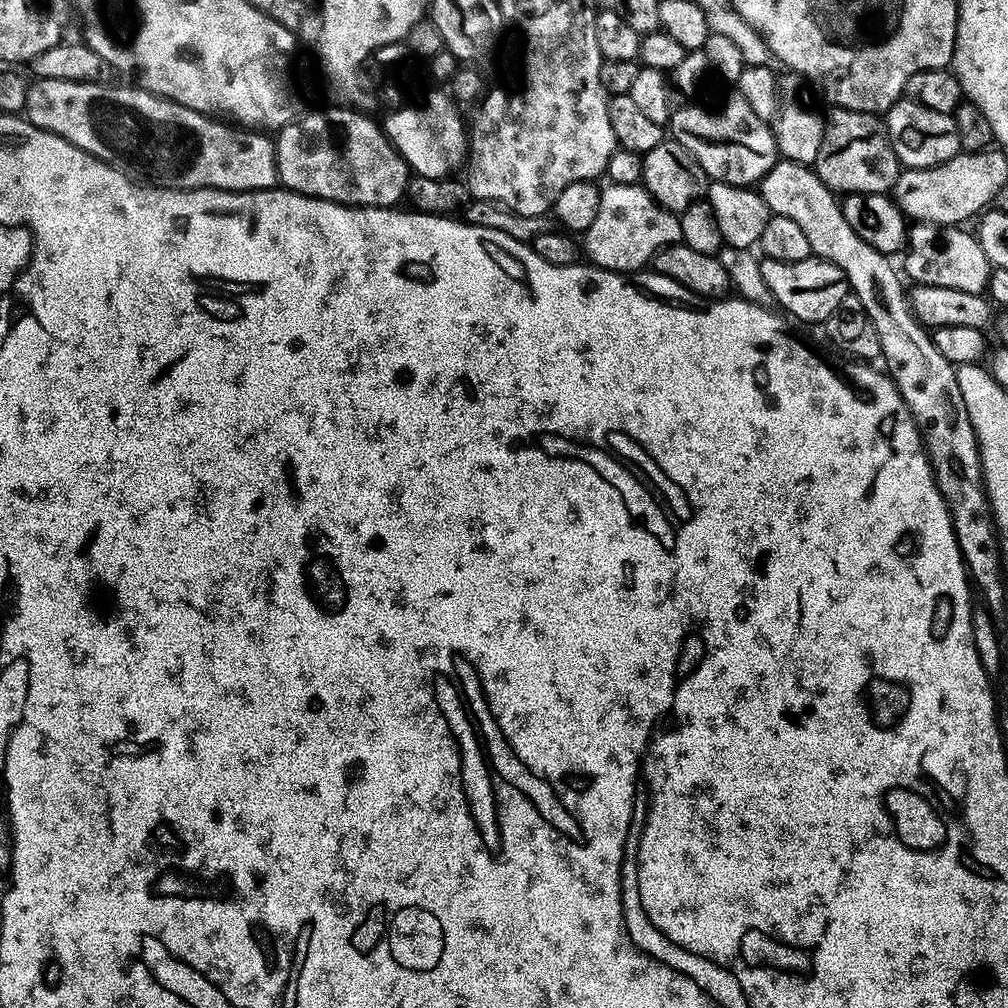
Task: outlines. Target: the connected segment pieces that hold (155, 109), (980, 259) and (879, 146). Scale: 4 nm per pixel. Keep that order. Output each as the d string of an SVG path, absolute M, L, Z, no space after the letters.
M37 79L29 87L28 97L24 103L23 115L36 128L41 128L47 132L52 132L56 136L61 136L66 142L78 146L86 154L90 154L95 160L101 160L114 170L124 173L133 181L145 186L155 186L158 188L178 188L187 190L189 188L221 188L227 192L257 192L263 188L275 188L278 184L278 169L276 166L276 145L271 135L260 130L249 130L244 126L233 126L220 118L205 116L198 110L190 110L173 100L167 100L164 96L155 96L153 92L146 88L133 86L133 88L119 88L116 82L96 83L94 81L58 81Z
M913 223L907 229L906 251L902 272L913 285L946 286L950 290L983 293L993 267L988 263L979 239L960 226Z
M833 107L831 111L832 113L827 113L824 121L822 146L818 149L818 158L814 165L814 171L818 174L820 181L837 194L878 195L891 193L896 180L900 177L902 165L892 149L885 121L879 115L870 112L838 107Z

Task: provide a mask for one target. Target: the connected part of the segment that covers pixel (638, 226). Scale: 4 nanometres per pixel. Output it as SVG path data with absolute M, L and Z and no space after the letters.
M608 184L600 190L598 218L582 233L582 252L597 268L631 274L641 271L659 248L681 241L679 215L660 207L640 184Z

